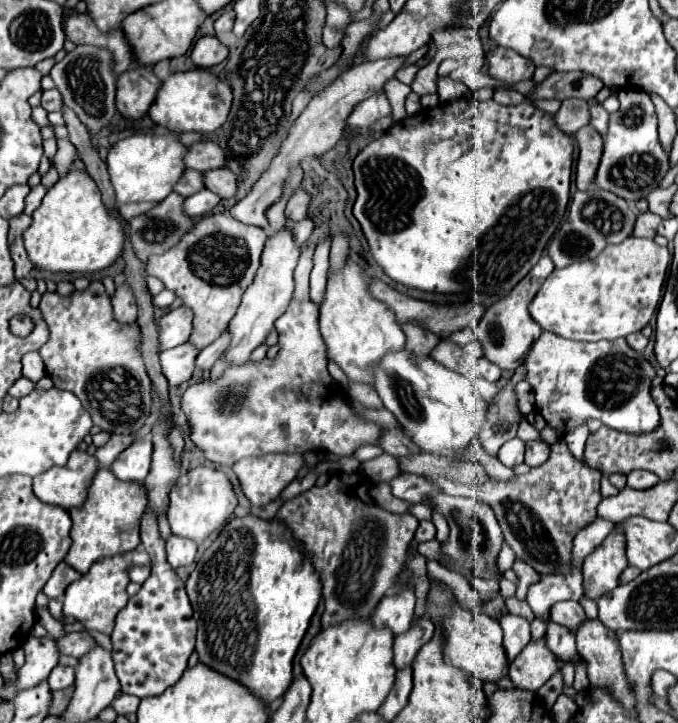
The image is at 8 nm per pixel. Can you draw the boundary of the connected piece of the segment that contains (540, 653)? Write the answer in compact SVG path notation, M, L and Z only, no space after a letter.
M541 638L523 648L523 652L511 662L507 676L515 688L537 692L557 670L557 658Z

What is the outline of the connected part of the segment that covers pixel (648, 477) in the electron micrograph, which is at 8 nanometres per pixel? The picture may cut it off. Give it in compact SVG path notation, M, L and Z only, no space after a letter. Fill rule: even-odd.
M633 470L627 474L627 486L635 488L635 490L647 490L647 488L655 486L657 482L659 482L659 478L649 470Z

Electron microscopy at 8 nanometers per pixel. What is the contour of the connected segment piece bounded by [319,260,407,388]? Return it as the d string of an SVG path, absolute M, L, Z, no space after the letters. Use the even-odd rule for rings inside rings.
M347 260L347 266L341 272L327 280L325 302L319 310L327 358L335 362L355 384L367 384L373 388L373 368L381 362L381 358L389 352L401 352L407 346L405 332L393 318L393 312L379 300L371 298L363 270L351 260Z

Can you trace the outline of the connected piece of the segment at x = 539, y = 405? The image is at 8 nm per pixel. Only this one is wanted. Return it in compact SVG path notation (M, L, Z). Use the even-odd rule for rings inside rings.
M543 332L523 362L527 374L525 382L533 386L537 412L561 434L567 434L575 426L583 424L585 418L599 418L605 426L619 432L651 432L659 426L659 412L649 394L651 380L655 378L653 366L635 350L621 340L599 340L599 342L573 342L551 332Z

